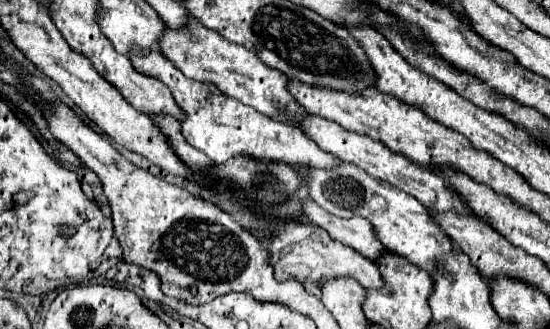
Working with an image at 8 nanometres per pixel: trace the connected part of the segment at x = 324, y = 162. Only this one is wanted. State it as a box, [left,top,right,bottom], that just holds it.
[131,52,341,168]

